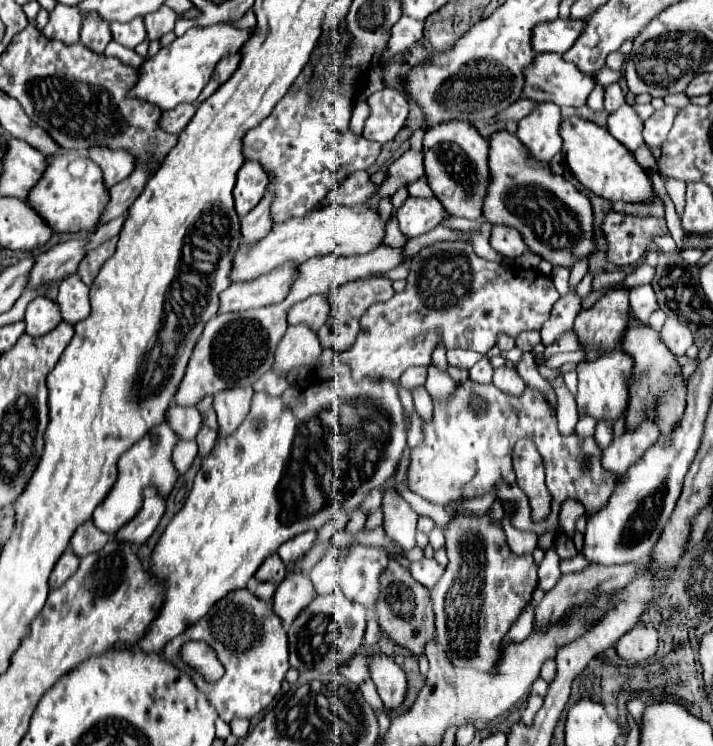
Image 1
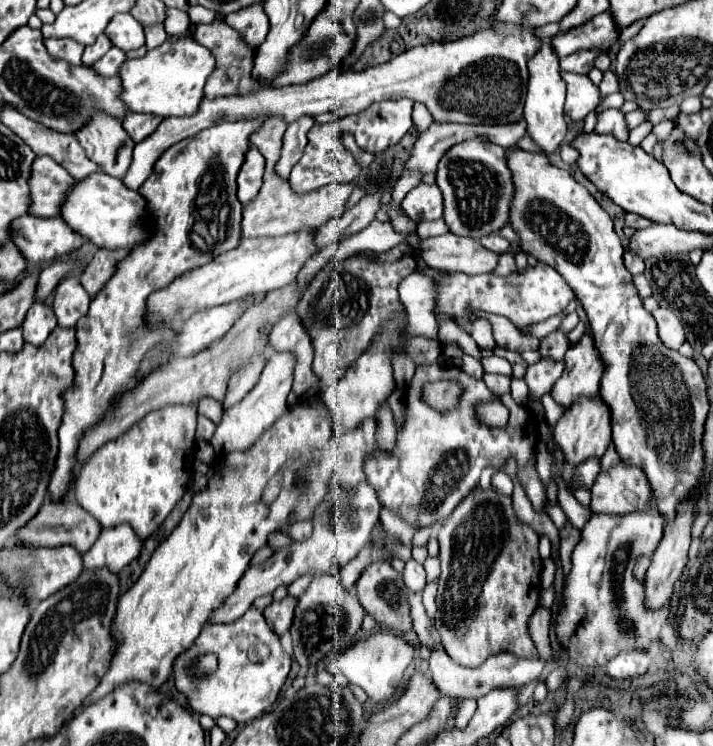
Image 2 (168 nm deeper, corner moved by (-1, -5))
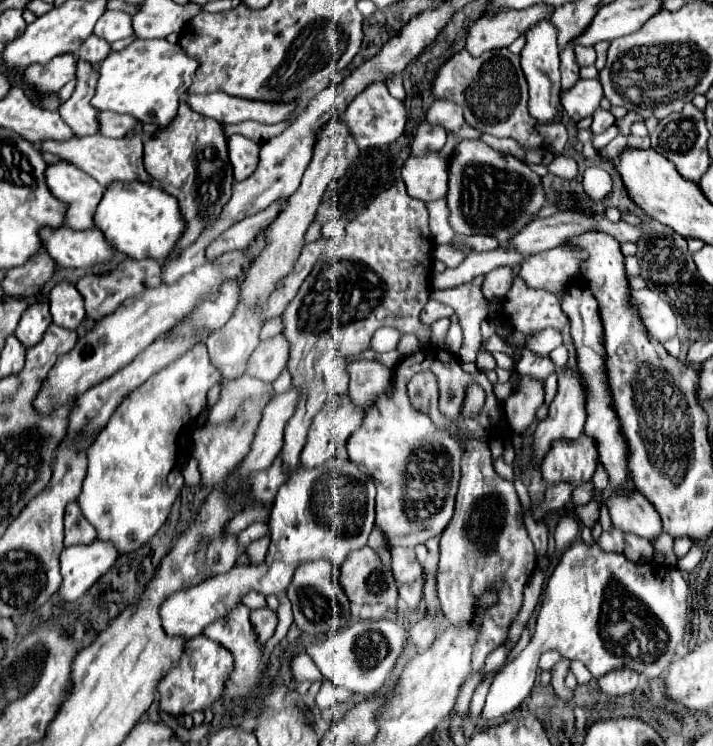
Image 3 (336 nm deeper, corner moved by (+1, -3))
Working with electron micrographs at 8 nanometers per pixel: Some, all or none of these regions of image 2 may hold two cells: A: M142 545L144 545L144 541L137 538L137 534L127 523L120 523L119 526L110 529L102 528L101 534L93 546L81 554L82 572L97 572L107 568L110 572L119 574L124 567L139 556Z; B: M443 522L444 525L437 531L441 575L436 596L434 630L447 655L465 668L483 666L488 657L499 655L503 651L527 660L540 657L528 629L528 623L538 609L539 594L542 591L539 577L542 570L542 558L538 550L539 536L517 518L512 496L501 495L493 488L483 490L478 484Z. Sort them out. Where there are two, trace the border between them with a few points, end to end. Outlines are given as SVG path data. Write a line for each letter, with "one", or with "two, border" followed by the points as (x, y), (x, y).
A: one
B: one

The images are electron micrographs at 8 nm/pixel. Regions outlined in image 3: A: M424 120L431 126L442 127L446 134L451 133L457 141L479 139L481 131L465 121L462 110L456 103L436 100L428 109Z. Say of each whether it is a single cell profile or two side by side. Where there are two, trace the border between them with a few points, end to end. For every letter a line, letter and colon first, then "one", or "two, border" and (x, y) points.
A: one

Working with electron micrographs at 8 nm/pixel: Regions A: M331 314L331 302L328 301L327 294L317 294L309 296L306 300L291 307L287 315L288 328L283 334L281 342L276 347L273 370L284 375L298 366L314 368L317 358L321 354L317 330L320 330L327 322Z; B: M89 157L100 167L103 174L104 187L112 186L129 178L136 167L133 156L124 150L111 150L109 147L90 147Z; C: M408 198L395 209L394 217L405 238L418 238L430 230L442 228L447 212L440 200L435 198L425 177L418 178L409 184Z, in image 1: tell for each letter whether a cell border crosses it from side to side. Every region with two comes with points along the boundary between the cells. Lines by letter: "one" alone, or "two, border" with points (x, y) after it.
A: two, border (289, 325), (302, 322), (315, 332)
B: one
C: two, border (408, 195), (421, 197), (434, 197)

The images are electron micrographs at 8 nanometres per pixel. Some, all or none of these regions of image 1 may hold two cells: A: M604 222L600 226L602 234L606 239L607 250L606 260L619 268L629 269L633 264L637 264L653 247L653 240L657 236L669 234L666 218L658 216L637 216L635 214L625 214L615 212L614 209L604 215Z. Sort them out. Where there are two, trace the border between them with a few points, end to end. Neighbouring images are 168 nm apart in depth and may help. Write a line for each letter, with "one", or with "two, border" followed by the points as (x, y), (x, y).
A: one

